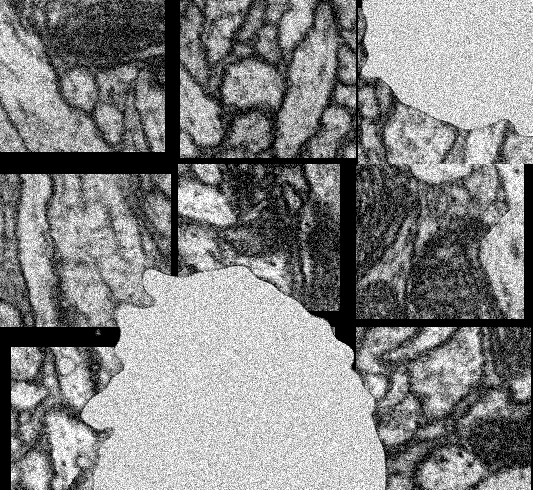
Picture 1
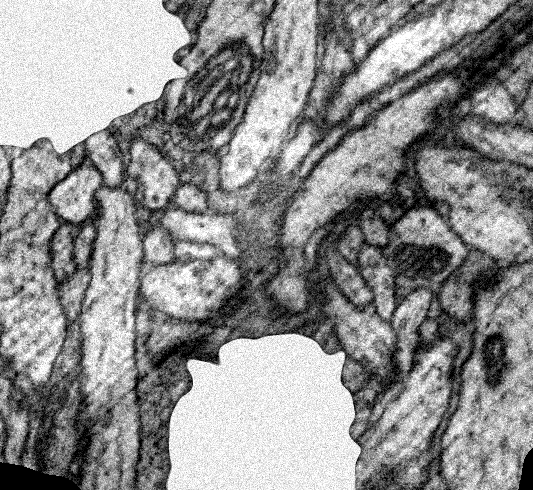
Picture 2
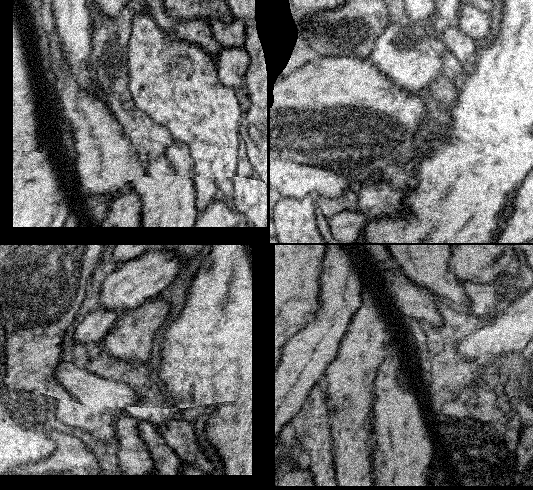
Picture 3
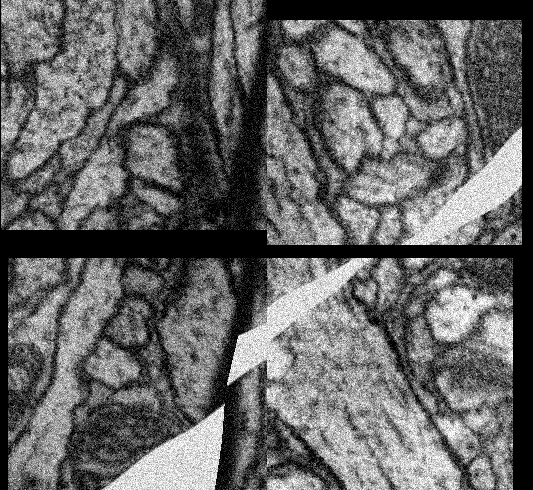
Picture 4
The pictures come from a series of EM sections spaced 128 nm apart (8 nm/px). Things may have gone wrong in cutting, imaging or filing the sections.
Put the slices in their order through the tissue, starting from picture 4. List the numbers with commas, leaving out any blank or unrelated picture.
4, 1, 3, 2

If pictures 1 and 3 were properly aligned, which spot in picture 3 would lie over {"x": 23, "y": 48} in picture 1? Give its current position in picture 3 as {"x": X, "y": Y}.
{"x": 436, "y": 141}

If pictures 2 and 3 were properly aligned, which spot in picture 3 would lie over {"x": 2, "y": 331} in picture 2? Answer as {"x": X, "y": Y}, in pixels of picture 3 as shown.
{"x": 195, "y": 66}

